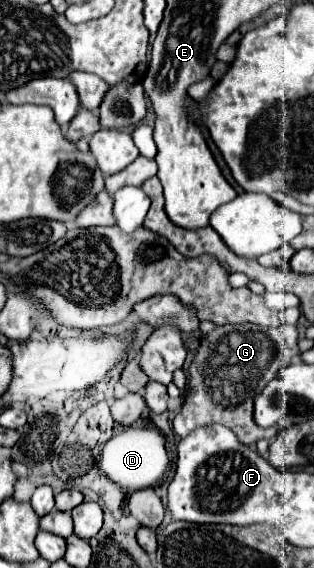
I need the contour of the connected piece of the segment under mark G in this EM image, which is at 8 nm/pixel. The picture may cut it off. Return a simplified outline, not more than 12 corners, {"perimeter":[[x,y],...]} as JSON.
{"perimeter":[[223,325],[201,339],[173,419],[253,445],[253,399],[297,353],[297,327]]}

